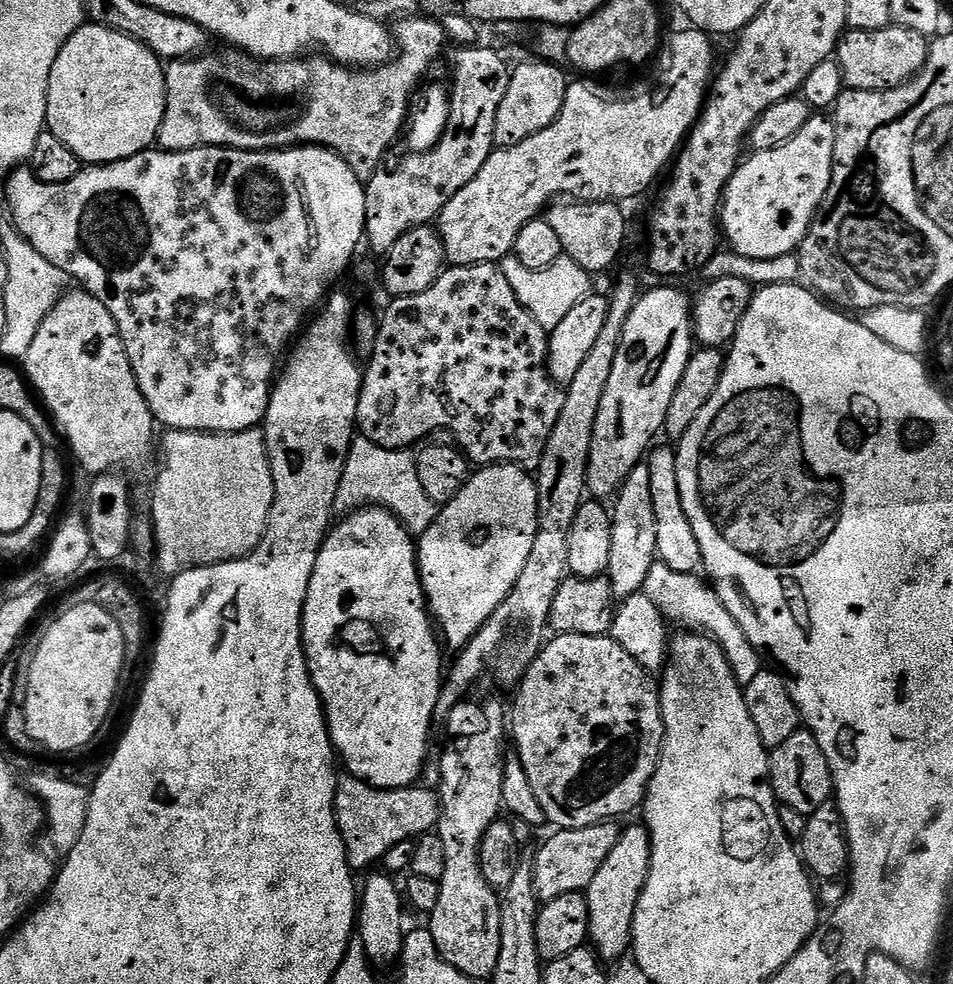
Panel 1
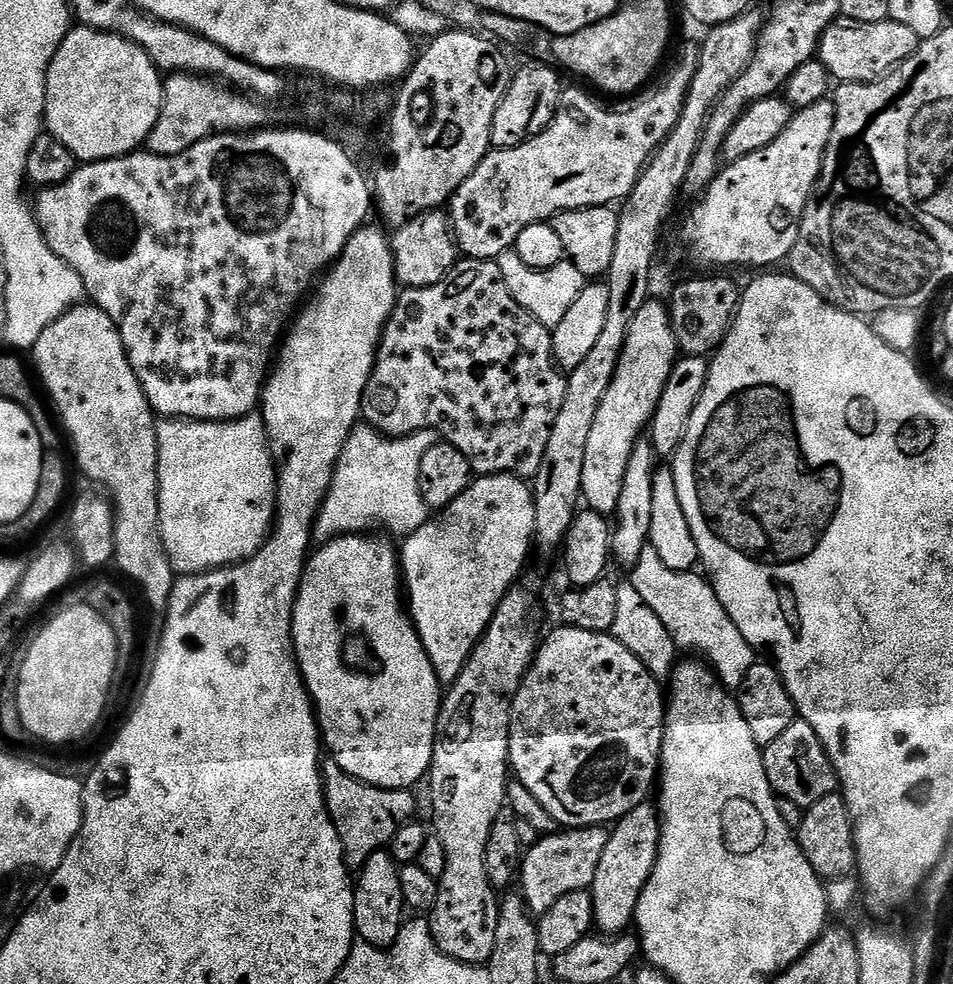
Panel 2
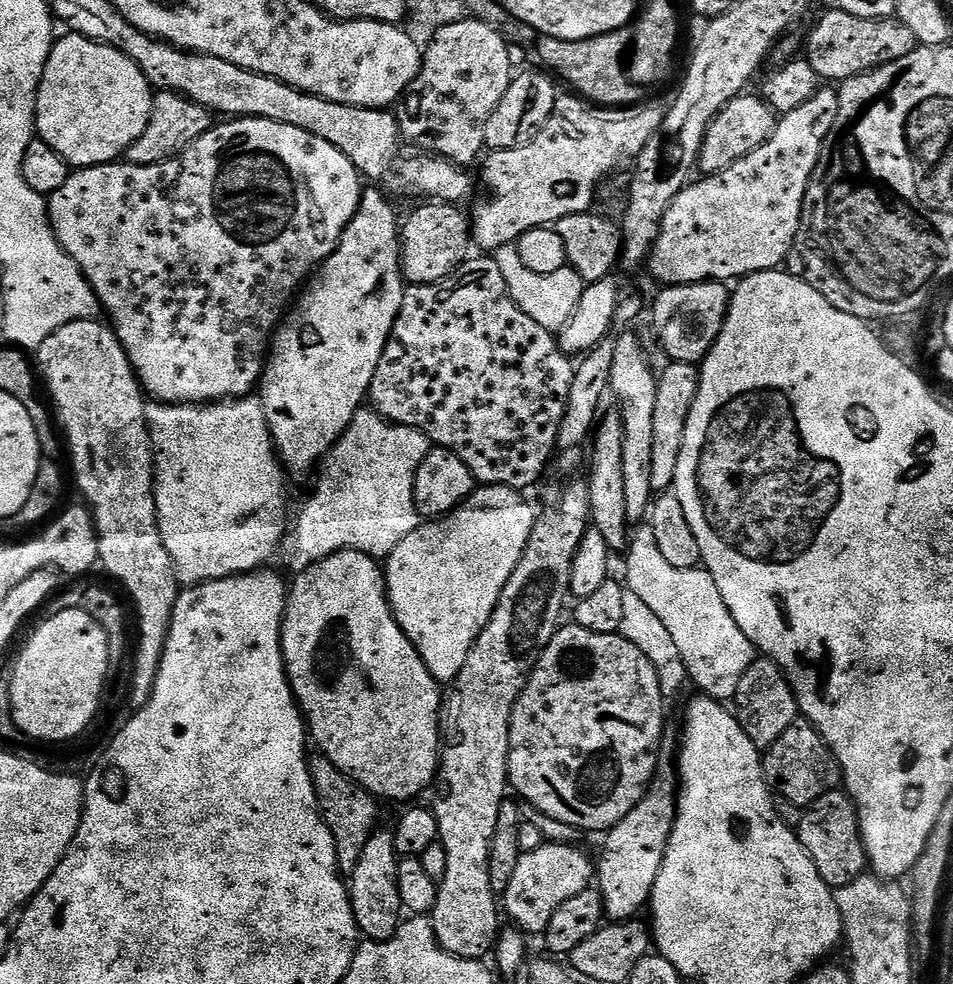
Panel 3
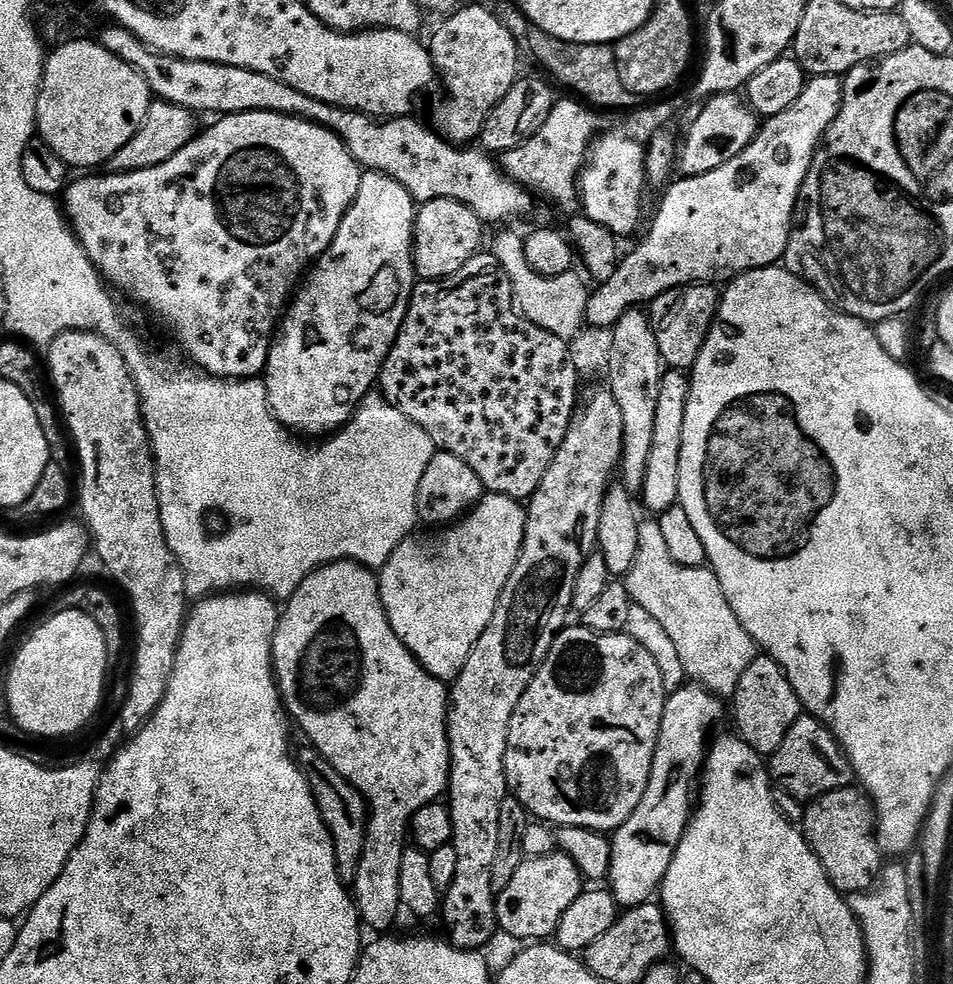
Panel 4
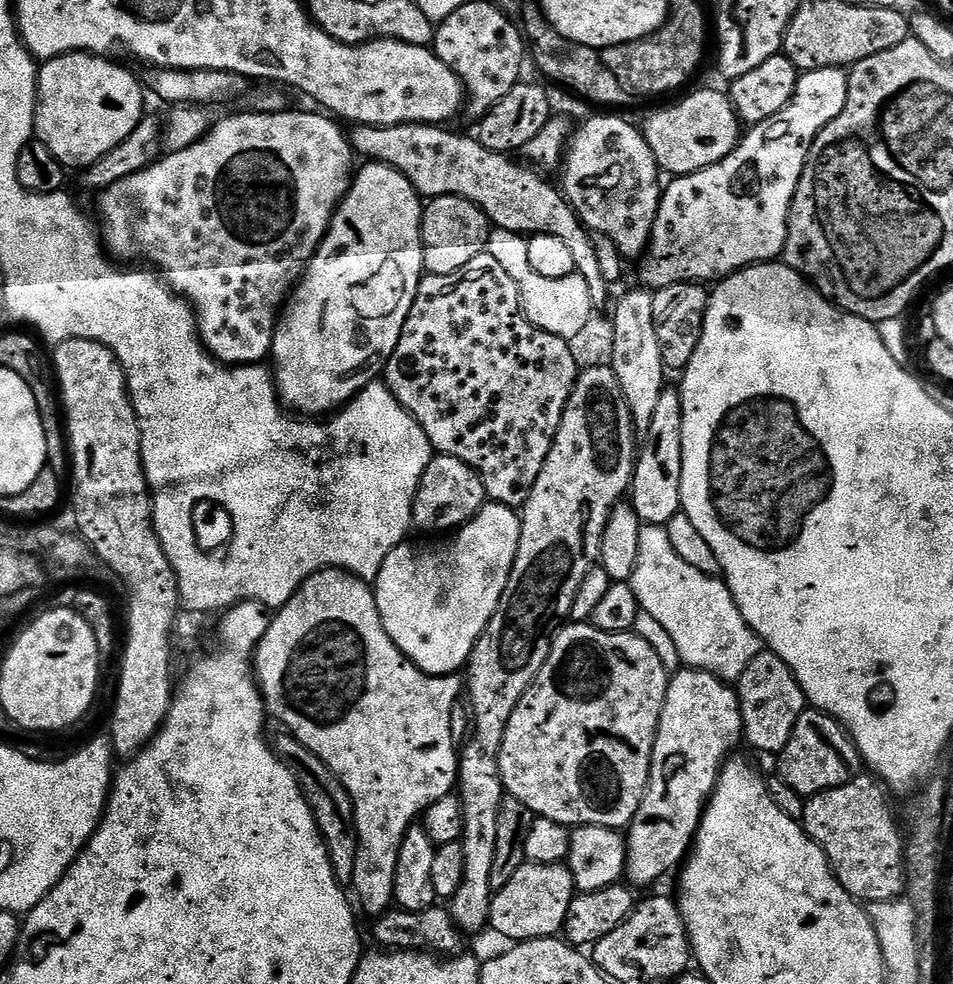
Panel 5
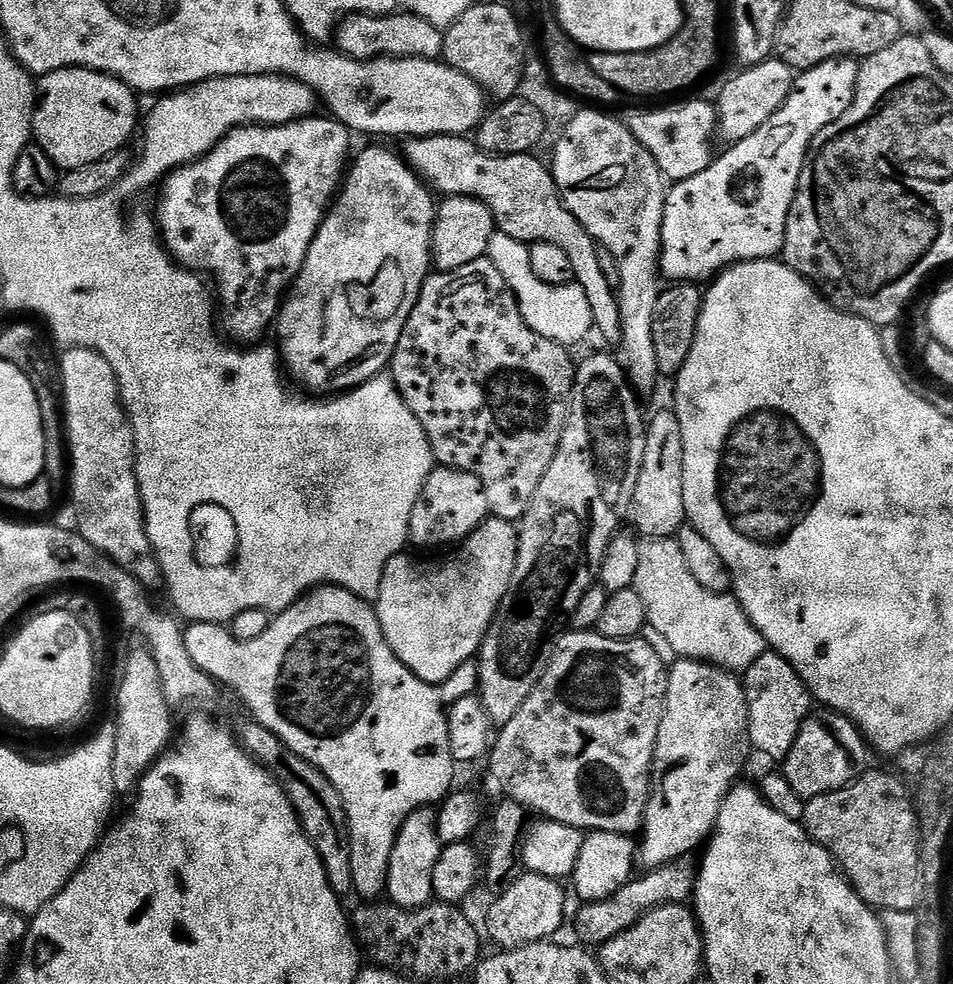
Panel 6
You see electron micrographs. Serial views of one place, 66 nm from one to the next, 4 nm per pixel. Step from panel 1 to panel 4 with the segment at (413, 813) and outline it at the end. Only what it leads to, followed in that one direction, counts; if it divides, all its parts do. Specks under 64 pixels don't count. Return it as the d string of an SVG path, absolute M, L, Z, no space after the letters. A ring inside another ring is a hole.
M304 746L298 752L300 771L303 772L310 790L314 794L314 802L322 814L324 824L328 828L330 838L334 842L334 854L340 881L346 886L355 885L358 866L364 849L364 834L368 830L370 809L364 796L353 784L346 782L330 762L311 746Z

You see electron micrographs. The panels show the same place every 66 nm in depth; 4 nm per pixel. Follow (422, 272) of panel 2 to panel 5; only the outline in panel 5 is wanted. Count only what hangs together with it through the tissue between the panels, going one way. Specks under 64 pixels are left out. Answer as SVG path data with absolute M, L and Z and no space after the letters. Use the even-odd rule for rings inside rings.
M433 196L424 210L424 270L427 275L441 276L462 270L474 258L478 258L488 247L488 239L493 230L488 215L474 202L457 196Z

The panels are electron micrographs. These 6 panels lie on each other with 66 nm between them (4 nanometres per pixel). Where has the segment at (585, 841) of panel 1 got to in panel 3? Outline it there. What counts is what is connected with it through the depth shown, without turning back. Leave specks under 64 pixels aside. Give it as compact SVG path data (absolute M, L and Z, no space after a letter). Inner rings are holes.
M546 842L533 852L521 852L518 866L510 878L510 886L502 894L502 908L513 925L525 934L543 934L554 918L554 910L570 898L593 887L594 860L576 844Z

